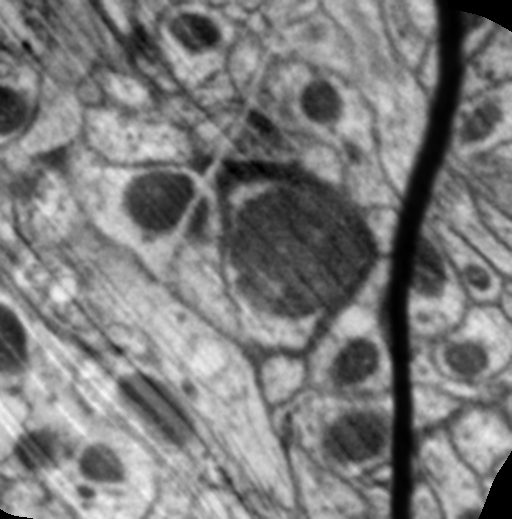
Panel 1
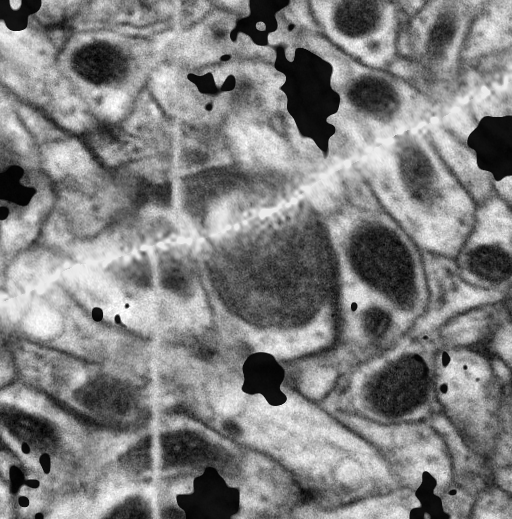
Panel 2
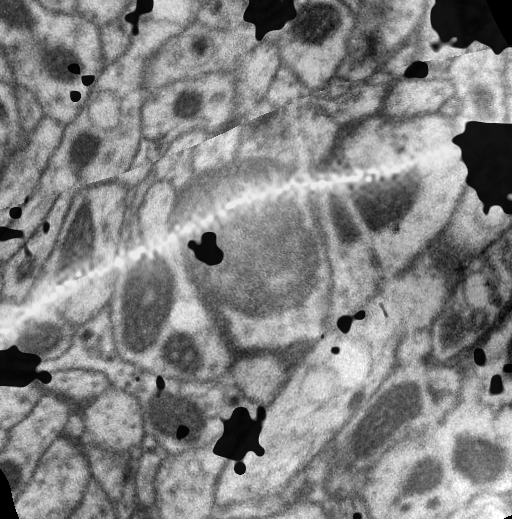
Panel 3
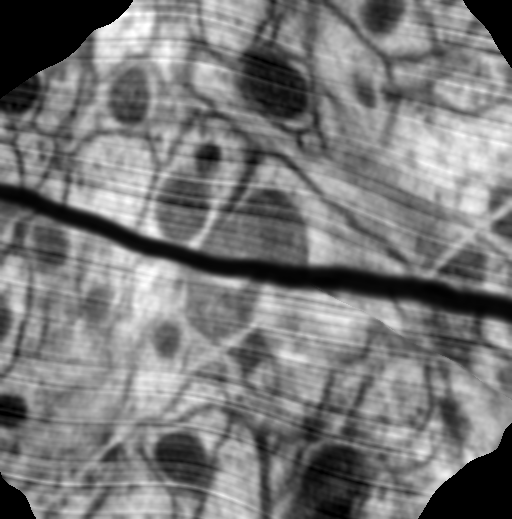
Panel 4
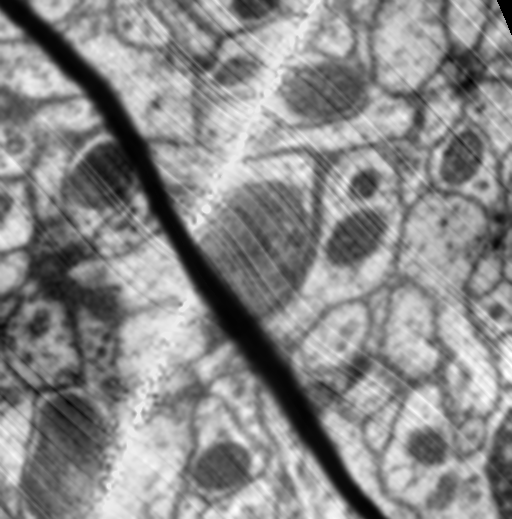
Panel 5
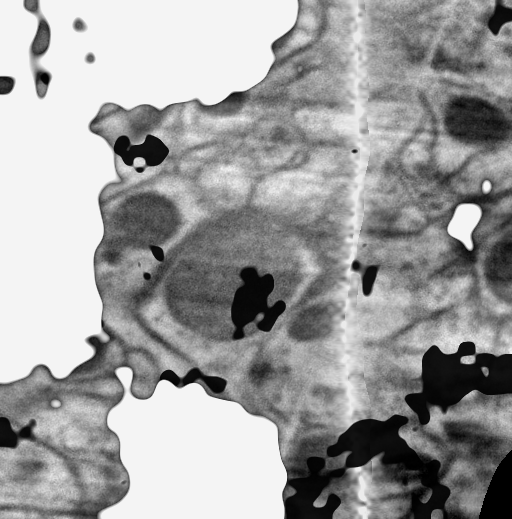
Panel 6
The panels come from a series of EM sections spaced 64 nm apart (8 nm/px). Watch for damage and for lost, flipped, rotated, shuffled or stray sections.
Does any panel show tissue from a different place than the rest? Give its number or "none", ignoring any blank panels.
none

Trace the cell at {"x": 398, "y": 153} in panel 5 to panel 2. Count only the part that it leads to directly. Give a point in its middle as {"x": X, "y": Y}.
{"x": 399, "y": 387}

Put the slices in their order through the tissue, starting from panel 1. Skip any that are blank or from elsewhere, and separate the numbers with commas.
1, 3, 2, 6, 4, 5

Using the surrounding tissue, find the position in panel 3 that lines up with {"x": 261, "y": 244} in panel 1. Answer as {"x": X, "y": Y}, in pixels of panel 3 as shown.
{"x": 284, "y": 239}

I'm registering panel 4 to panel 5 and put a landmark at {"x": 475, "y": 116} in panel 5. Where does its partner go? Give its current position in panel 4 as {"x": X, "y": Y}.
{"x": 142, "y": 49}

